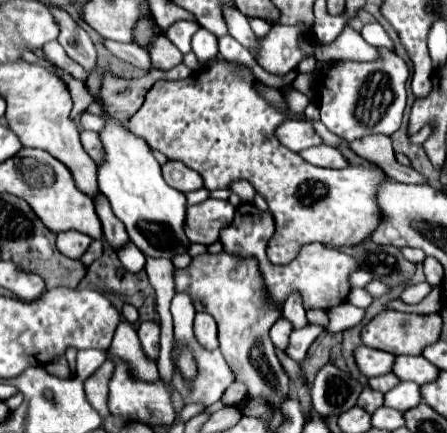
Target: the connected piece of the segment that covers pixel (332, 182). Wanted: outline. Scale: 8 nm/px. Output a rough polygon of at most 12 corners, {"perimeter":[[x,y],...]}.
{"perimeter":[[253,73],[157,81],[131,127],[205,189],[249,181],[267,255],[365,241],[383,171],[283,147]]}

